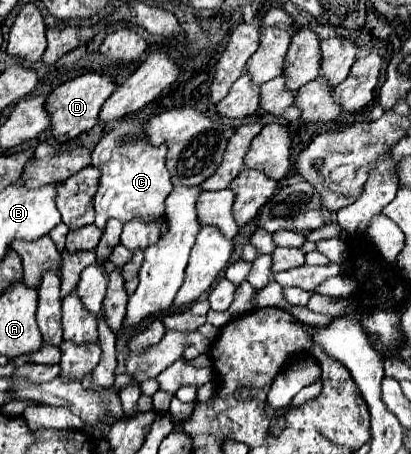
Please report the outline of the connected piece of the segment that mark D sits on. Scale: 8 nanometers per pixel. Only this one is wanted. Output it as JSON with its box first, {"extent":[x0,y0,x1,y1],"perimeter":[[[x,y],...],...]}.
{"extent":[48,71,116,141],"perimeter":[[[86,71],[74,79],[58,85],[48,95],[48,113],[52,117],[52,135],[58,141],[66,141],[66,139],[80,135],[82,131],[88,131],[90,127],[94,127],[104,101],[114,93],[114,89],[116,89],[114,79],[102,71]]]}

